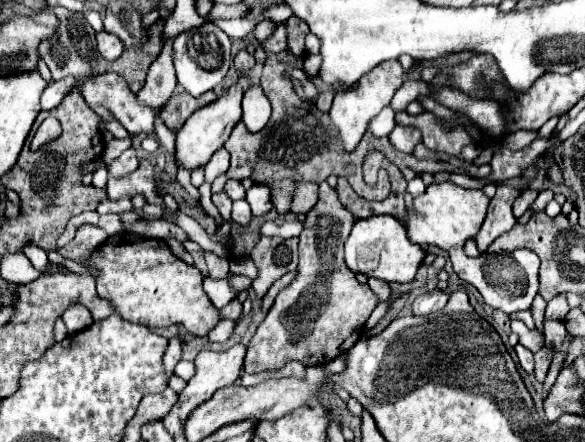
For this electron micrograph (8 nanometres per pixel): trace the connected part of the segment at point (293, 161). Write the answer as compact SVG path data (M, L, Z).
M282 50L282 52L266 52L266 62L264 62L264 74L262 74L262 90L264 94L268 96L270 104L272 104L272 118L268 122L268 126L262 130L262 132L256 132L256 134L250 134L247 128L244 126L242 120L234 127L228 142L224 144L224 148L230 152L232 156L232 162L230 162L230 170L228 170L228 176L230 178L236 178L236 180L242 180L242 178L252 178L256 184L266 184L270 190L272 190L272 202L276 206L276 210L280 214L286 214L290 210L290 202L292 202L292 194L294 194L294 184L300 182L300 180L308 180L308 182L316 182L320 184L322 180L326 180L330 174L334 176L344 176L350 186L366 198L366 182L364 182L364 176L362 176L362 162L366 158L368 152L372 150L378 150L382 152L392 164L396 164L404 178L406 180L412 180L416 176L421 176L424 173L436 174L439 172L449 172L456 174L465 174L470 176L466 171L458 169L447 162L435 161L432 159L416 160L412 154L404 154L404 152L398 152L396 148L392 148L392 144L388 142L388 138L374 138L372 134L364 134L362 142L356 146L356 150L352 154L346 154L342 152L342 146L338 142L338 138L334 136L334 126L328 118L328 114L322 114L322 112L316 112L314 110L314 104L310 102L304 102L298 98L298 94L294 92L294 86L292 82L286 78L286 70L288 68L298 68L300 64L304 62L304 58L300 60L298 56L292 56L292 52L288 50Z

